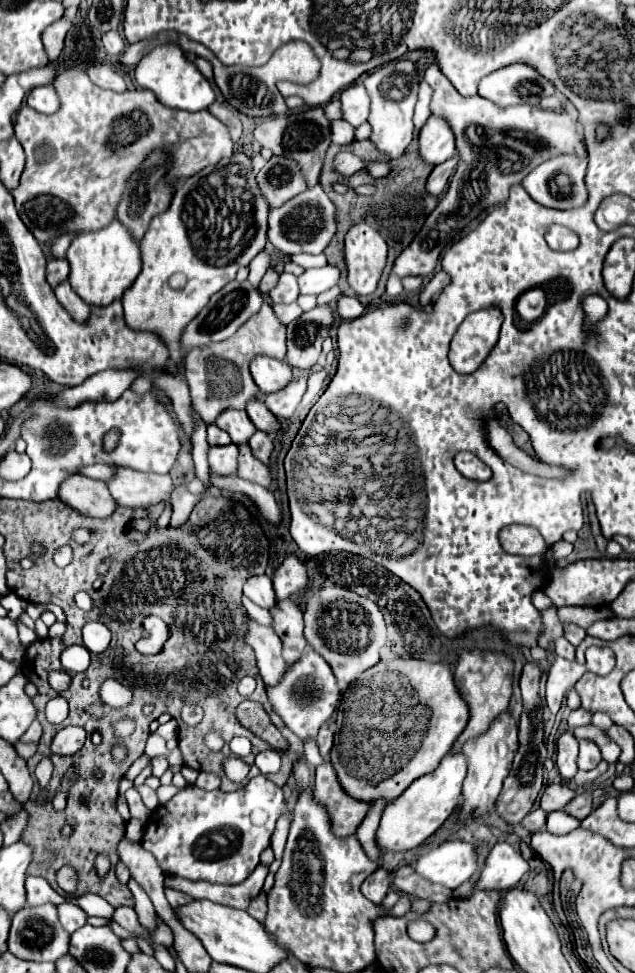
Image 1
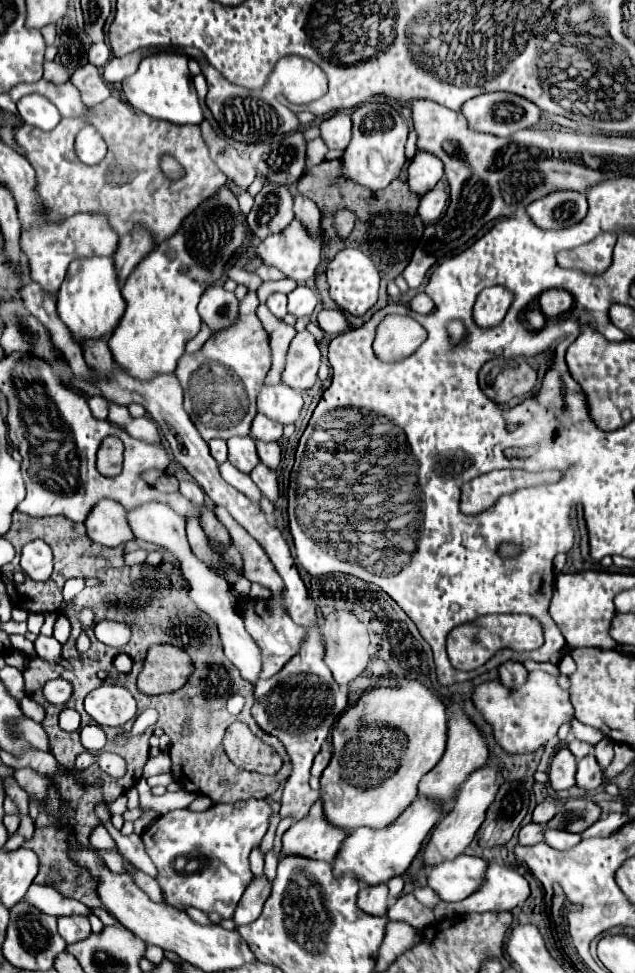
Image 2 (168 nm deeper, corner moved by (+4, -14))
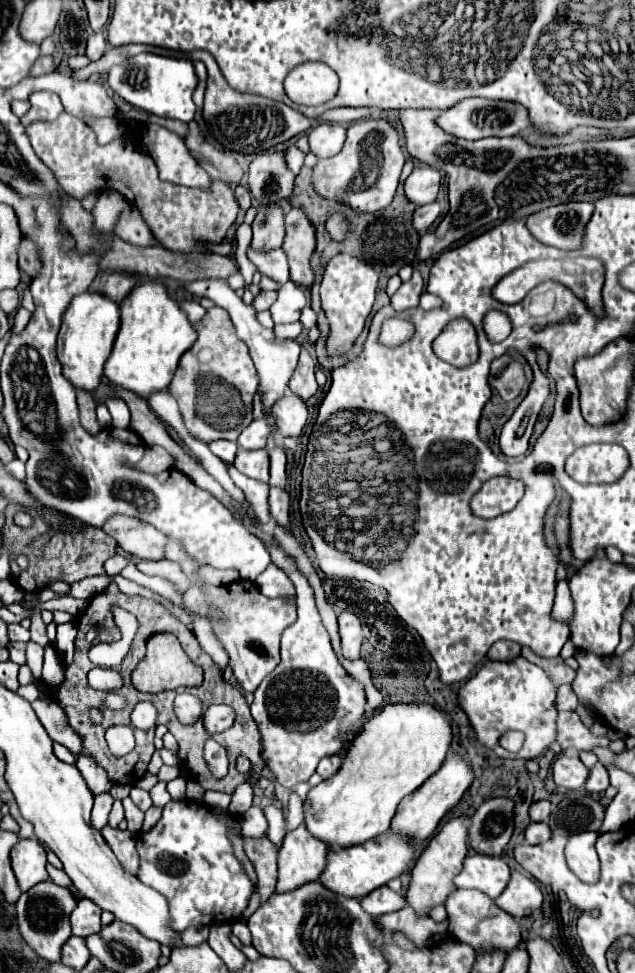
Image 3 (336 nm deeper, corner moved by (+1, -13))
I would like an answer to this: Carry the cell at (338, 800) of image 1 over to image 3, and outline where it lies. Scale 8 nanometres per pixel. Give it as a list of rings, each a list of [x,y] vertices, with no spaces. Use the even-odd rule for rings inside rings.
[[[304,824],[288,832],[280,848],[276,892],[286,894],[296,886],[318,880],[326,866],[328,850],[328,844],[312,838]]]

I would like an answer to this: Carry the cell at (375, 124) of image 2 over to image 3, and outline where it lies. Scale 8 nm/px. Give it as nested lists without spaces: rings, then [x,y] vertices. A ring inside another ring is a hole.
[[[358,120],[348,126],[342,150],[312,168],[312,186],[326,200],[336,200],[358,214],[372,214],[392,202],[404,160],[398,132],[388,120]]]

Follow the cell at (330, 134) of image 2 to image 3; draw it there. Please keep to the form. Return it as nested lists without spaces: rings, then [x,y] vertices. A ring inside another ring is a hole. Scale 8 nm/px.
[[[322,122],[316,128],[312,128],[310,134],[308,134],[310,152],[314,156],[318,156],[320,160],[330,158],[330,156],[340,152],[340,148],[344,144],[344,138],[346,138],[346,126]]]

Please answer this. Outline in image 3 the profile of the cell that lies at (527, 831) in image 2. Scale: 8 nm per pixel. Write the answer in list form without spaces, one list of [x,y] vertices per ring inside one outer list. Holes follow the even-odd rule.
[[[530,824],[528,828],[526,828],[526,842],[528,844],[542,844],[542,842],[546,842],[550,838],[550,828],[548,828],[548,824]]]

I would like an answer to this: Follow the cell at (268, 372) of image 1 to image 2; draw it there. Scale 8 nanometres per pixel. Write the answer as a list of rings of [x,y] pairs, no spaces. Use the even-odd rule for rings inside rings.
[[[279,383],[279,385],[263,385],[257,395],[259,413],[287,425],[295,423],[303,407],[301,393]]]

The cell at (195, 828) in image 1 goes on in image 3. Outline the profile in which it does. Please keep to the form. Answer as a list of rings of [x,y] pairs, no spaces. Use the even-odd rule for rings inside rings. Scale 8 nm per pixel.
[[[170,800],[156,826],[136,836],[136,850],[140,856],[136,878],[164,894],[174,930],[184,932],[190,926],[228,924],[238,920],[246,908],[252,882],[234,856],[226,826],[204,802]]]

